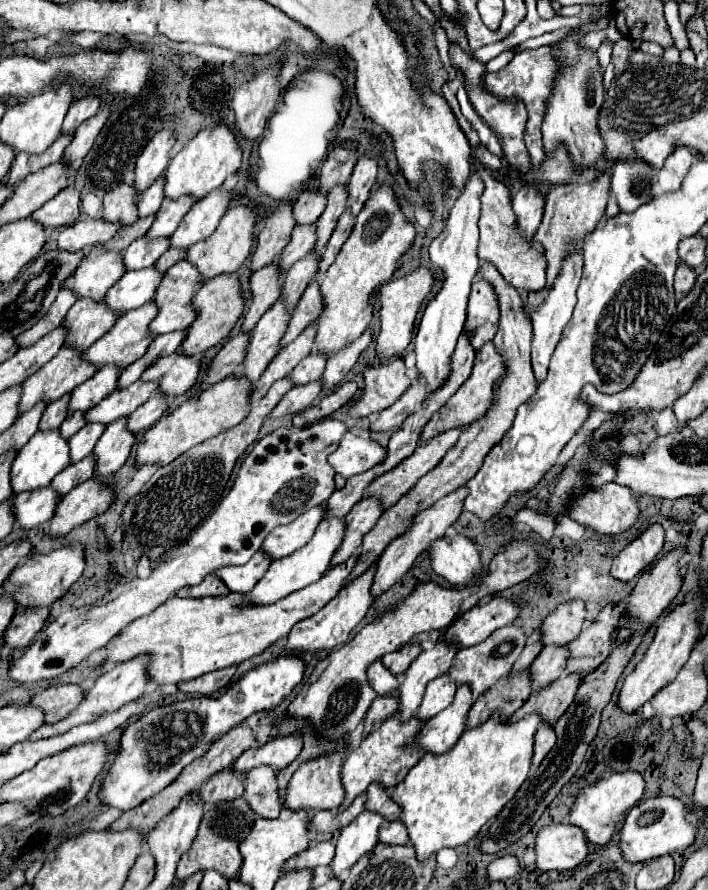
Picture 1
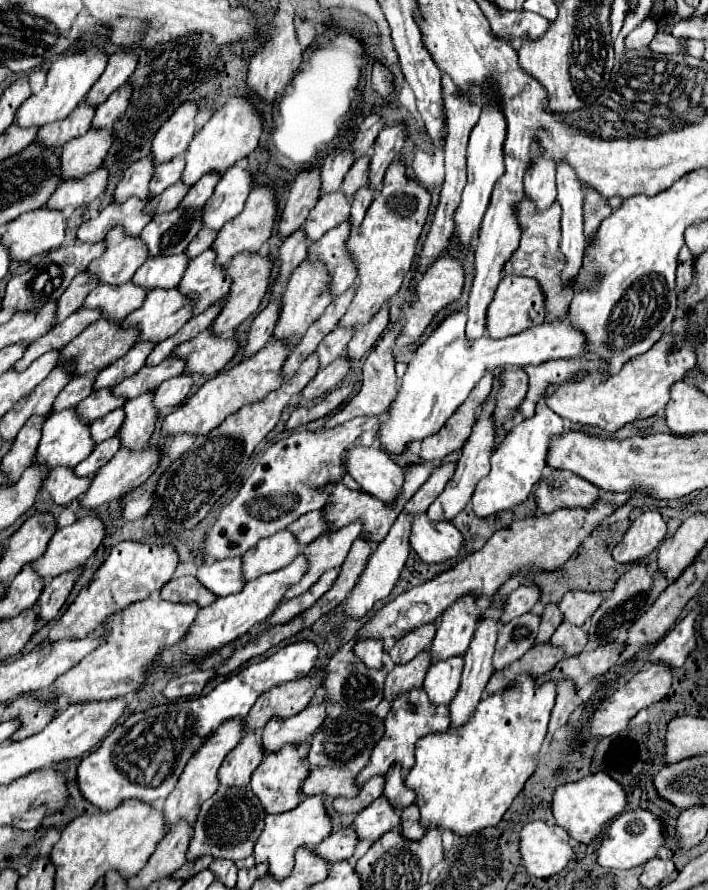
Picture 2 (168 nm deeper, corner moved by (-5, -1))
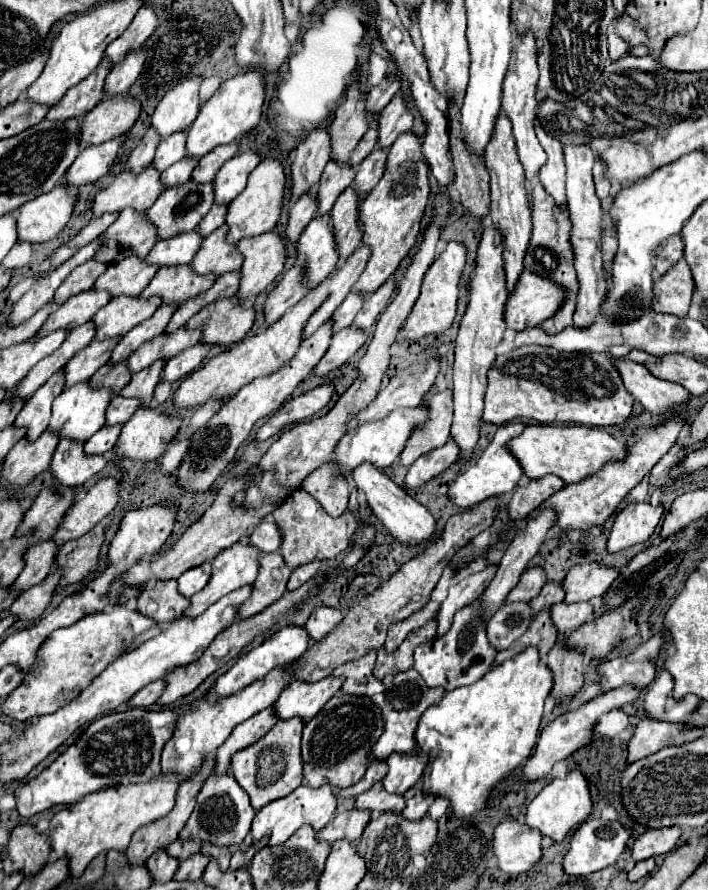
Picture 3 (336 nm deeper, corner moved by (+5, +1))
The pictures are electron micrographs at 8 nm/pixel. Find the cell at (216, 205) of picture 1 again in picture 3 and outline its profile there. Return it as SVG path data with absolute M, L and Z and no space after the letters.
M253 151L231 157L215 177L215 203L231 203L247 185L247 177L259 165L261 157Z

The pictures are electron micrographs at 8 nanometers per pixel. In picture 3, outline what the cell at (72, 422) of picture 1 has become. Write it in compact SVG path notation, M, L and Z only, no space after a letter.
M119 361L119 363L109 363L103 365L89 381L93 383L93 387L101 385L101 387L111 387L115 395L119 395L119 389L123 389L123 385L131 379L131 371L127 369L127 361Z

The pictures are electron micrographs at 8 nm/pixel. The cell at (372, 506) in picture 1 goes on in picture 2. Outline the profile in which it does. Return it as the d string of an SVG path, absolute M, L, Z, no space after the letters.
M355 521L343 529L329 531L325 535L317 537L307 547L303 547L305 555L309 555L309 571L307 571L305 579L301 579L301 583L297 583L297 587L293 587L293 591L289 591L289 595L285 595L285 599L305 593L313 583L317 583L317 579L325 571L341 567L341 563L347 559L347 555L351 551L353 541L359 537L361 527L363 527L363 523Z

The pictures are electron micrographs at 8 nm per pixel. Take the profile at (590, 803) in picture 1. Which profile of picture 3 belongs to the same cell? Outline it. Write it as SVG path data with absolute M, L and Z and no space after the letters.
M569 771L565 779L553 779L539 791L539 795L527 807L525 823L533 829L539 829L543 835L551 837L553 841L563 841L573 829L577 829L589 817L591 807L593 803L591 803L587 779L583 777L581 771Z

